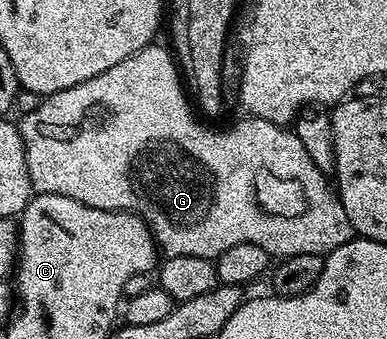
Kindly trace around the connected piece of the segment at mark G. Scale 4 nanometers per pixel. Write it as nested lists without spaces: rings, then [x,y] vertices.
[[[153,43],[145,49],[139,49],[134,55],[122,59],[122,63],[114,63],[114,67],[110,67],[110,71],[102,71],[102,75],[94,75],[94,79],[86,79],[86,83],[66,87],[66,91],[58,91],[43,98],[40,105],[34,107],[34,111],[23,114],[18,121],[26,151],[26,167],[30,171],[33,190],[36,193],[66,195],[70,199],[78,199],[78,203],[86,207],[136,214],[148,224],[148,230],[152,232],[152,240],[156,242],[157,250],[164,257],[198,255],[215,259],[222,255],[222,251],[235,247],[238,243],[258,243],[258,247],[262,247],[262,251],[266,251],[269,258],[283,259],[294,255],[327,255],[342,247],[342,243],[353,240],[352,224],[350,219],[346,219],[346,211],[342,207],[333,182],[325,173],[318,171],[318,167],[314,167],[314,159],[310,159],[306,147],[302,147],[302,139],[298,139],[295,131],[251,115],[245,116],[245,121],[238,122],[236,129],[211,129],[208,125],[199,125],[196,122],[197,114],[190,104],[189,94],[187,97],[183,87],[180,86],[180,79],[182,80],[182,73],[173,54],[167,48],[164,50],[160,43]]]

